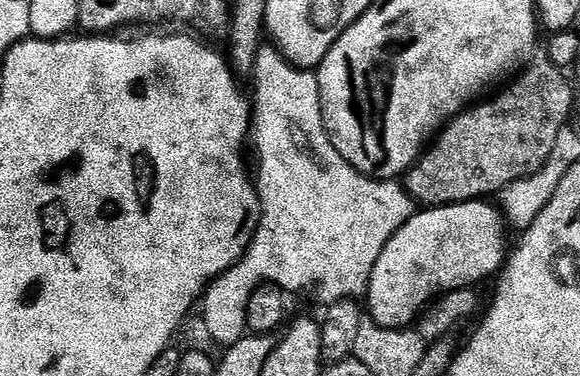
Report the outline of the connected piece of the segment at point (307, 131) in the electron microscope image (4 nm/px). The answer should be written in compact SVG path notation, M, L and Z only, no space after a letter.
M264 45L256 59L253 79L252 139L258 142L256 186L262 202L262 220L242 260L211 281L200 300L202 323L223 348L247 334L248 301L262 283L275 283L291 293L318 287L318 295L326 305L337 299L361 300L370 290L370 274L376 261L380 261L380 253L384 253L384 245L416 214L416 200L401 182L361 175L340 157L326 132L320 85L313 70L290 62L277 46Z

